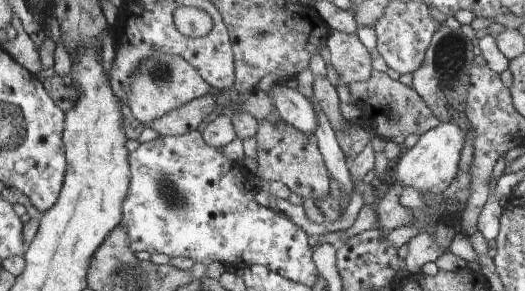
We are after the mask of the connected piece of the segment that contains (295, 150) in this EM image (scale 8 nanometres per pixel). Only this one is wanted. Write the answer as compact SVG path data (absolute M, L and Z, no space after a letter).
M268 119L259 121L256 133L258 169L255 176L258 179L265 181L266 185L282 181L292 193L303 200L328 197L331 176L324 165L316 141L283 120L278 121L276 125L272 125Z

